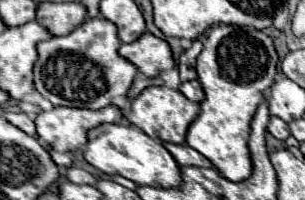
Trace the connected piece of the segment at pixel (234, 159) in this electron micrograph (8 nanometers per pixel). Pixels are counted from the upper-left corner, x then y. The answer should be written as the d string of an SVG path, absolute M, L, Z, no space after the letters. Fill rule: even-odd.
M225 24L209 28L209 34L203 42L203 50L201 50L199 60L197 60L197 78L203 86L205 100L201 102L199 116L193 120L193 124L187 130L185 142L193 150L203 154L225 180L241 182L241 180L247 180L251 176L253 166L251 166L249 148L247 148L249 122L251 122L259 102L263 100L263 92L269 90L269 86L273 84L275 74L277 74L277 52L275 52L273 40L267 34L263 34L261 30L253 30L253 28L225 26Z

